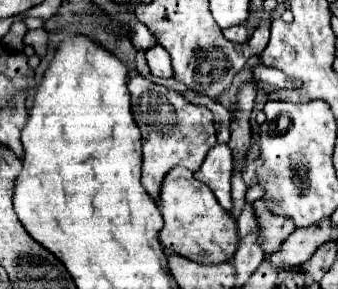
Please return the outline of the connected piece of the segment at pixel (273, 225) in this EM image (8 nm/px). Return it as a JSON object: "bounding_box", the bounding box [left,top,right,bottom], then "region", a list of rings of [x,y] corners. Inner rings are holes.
{"bounding_box":[254,199,296,253],"region":[[[264,199],[254,201],[254,209],[260,225],[260,245],[266,253],[276,253],[288,239],[288,235],[296,231],[296,225],[292,219],[274,215],[272,209],[264,203]]]}

